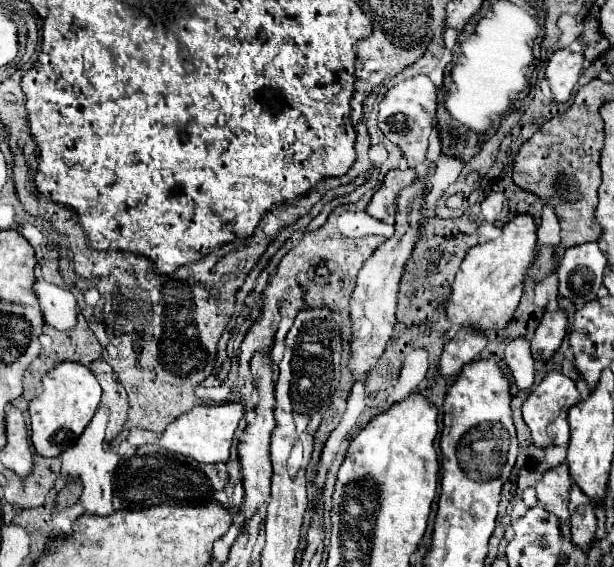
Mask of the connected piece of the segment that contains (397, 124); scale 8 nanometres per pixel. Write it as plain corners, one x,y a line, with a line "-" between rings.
414,75
398,85
394,85
384,99
380,101
378,109
378,127
380,131
402,149
408,167
416,167
426,159
428,151
428,137
432,133
436,121
436,87
426,75

